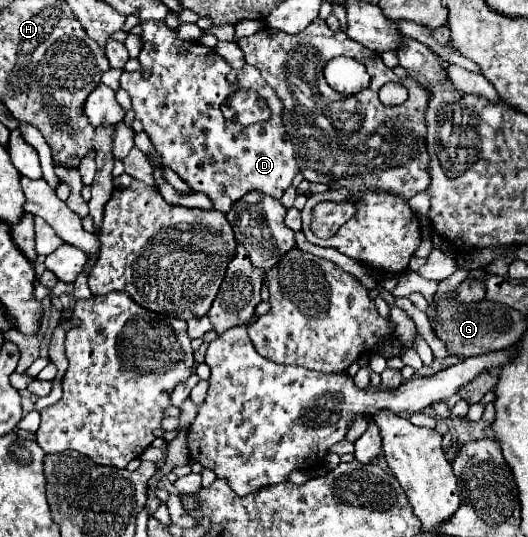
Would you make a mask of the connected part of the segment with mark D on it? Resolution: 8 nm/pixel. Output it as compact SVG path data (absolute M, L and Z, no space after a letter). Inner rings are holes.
M146 21L142 29L142 51L138 55L142 69L122 73L120 87L128 91L136 119L144 125L164 165L176 171L194 193L206 195L214 203L214 209L222 213L230 211L250 191L280 199L300 169L294 145L282 125L282 101L262 79L260 71L244 65L232 73L230 65L214 49L198 41L180 41L176 31L168 29L164 21ZM144 71L148 71L148 77ZM238 89L252 89L262 95L268 101L272 117L266 123L250 127L224 119L220 103Z

